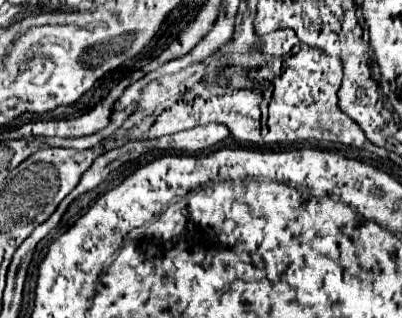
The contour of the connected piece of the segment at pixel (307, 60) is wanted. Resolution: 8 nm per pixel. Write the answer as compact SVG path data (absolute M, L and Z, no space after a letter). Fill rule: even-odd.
M275 30L271 34L263 34L269 40L259 40L259 46L253 46L249 52L245 50L243 56L265 56L271 62L265 66L259 66L255 70L255 78L259 80L263 88L267 80L277 82L277 88L273 92L273 112L269 116L269 132L265 136L267 144L299 142L299 140L323 140L323 142L339 142L355 148L365 148L369 152L375 152L377 156L383 156L385 150L371 144L363 130L345 116L337 106L337 90L341 86L343 68L341 60L335 56L329 56L321 52L319 48L311 48L307 44L301 44L297 34L293 30ZM281 74L281 76L279 76ZM293 114L293 118L291 118Z

